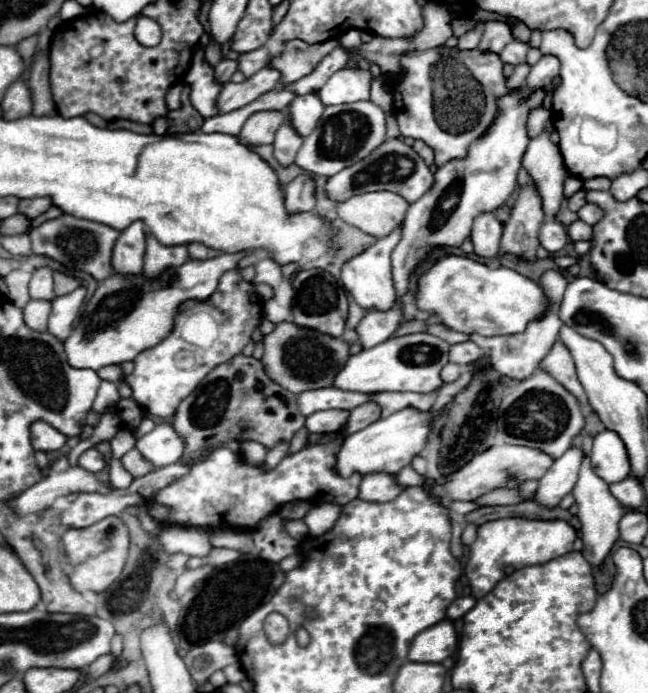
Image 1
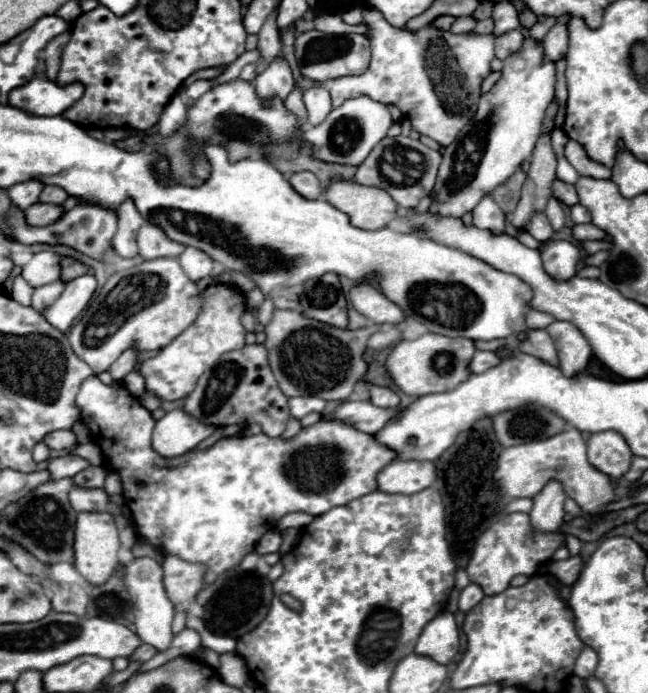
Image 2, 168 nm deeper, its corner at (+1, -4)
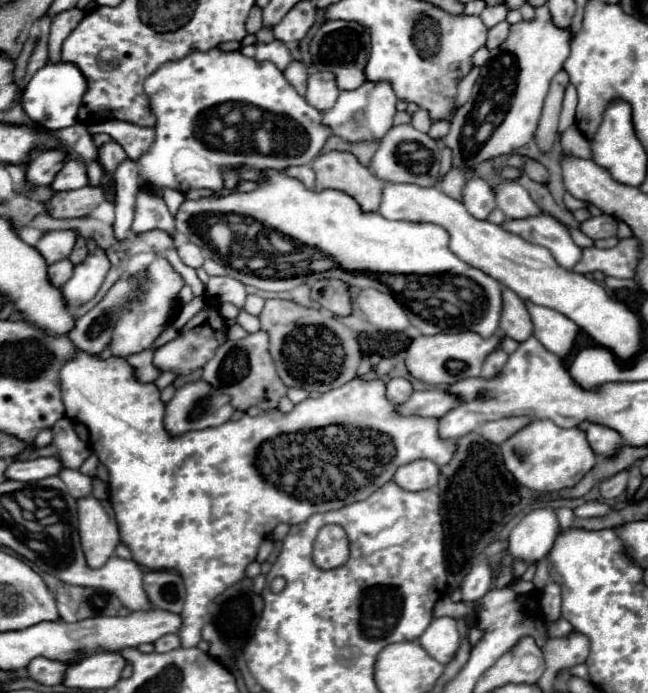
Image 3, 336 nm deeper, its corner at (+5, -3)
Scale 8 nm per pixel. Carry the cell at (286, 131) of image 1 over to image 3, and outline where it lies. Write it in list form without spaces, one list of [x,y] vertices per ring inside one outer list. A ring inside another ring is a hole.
[[[291,60],[285,68],[285,78],[295,86],[295,90],[303,96],[307,90],[307,66],[301,60]]]

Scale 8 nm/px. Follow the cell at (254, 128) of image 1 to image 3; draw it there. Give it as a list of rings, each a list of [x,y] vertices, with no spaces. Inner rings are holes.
[[[273,40],[269,44],[257,44],[257,56],[255,56],[259,62],[263,60],[269,60],[273,62],[279,70],[285,70],[287,64],[291,62],[291,54],[287,50],[287,46],[281,42],[281,40]]]

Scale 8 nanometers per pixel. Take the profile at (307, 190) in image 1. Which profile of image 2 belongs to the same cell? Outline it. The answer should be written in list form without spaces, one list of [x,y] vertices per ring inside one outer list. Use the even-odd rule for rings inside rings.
[[[301,171],[301,173],[291,173],[287,175],[287,181],[291,183],[291,187],[305,199],[319,199],[321,197],[321,183],[319,179],[309,173],[309,171]]]

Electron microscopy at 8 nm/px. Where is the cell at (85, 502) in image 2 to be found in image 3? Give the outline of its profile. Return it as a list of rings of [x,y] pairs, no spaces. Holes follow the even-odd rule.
[[[61,468],[59,478],[65,482],[69,494],[73,494],[73,498],[85,498],[91,496],[93,486],[91,486],[91,478],[81,474],[79,470],[69,470],[69,468]]]

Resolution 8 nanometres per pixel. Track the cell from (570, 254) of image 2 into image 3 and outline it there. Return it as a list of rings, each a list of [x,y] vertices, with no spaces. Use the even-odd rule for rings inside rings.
[[[547,212],[519,220],[507,218],[503,228],[531,244],[545,246],[565,270],[571,270],[581,260],[581,248],[573,242],[569,228]]]

